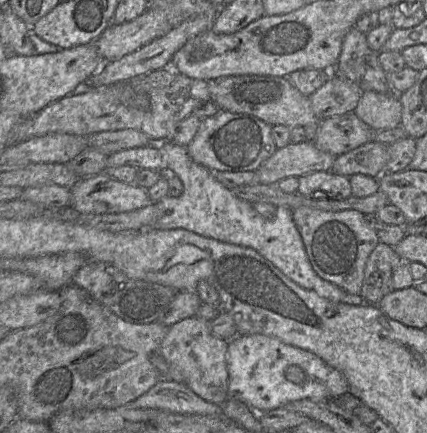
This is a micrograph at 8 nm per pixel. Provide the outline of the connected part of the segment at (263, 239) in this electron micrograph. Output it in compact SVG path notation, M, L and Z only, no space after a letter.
M170 140L157 145L166 162L166 171L174 173L181 180L183 192L178 197L166 195L156 203L159 218L152 223L151 228L186 229L204 237L252 248L289 279L307 290L316 292L320 297L355 306L365 303L360 295L350 294L317 275L293 220L291 208L278 206L273 218L264 218L251 203L237 197L231 190L223 186L216 179L215 172L196 163L190 157L187 147L175 144Z

